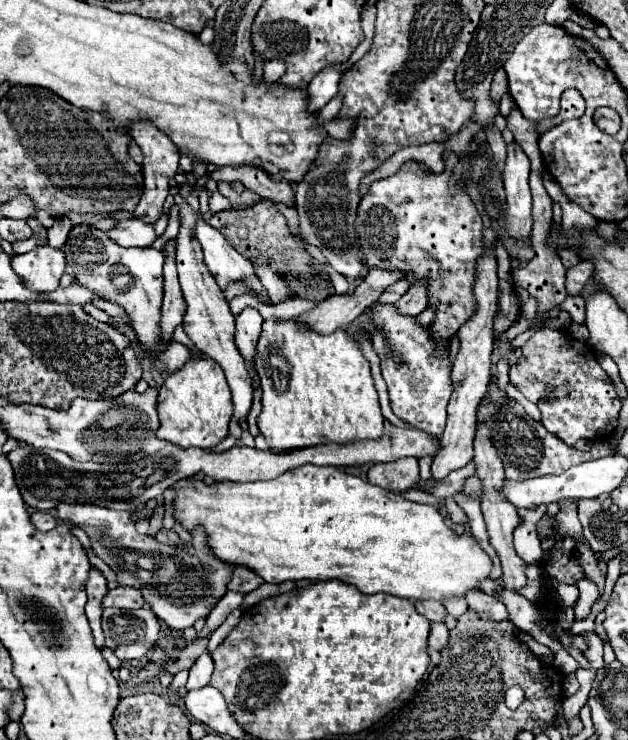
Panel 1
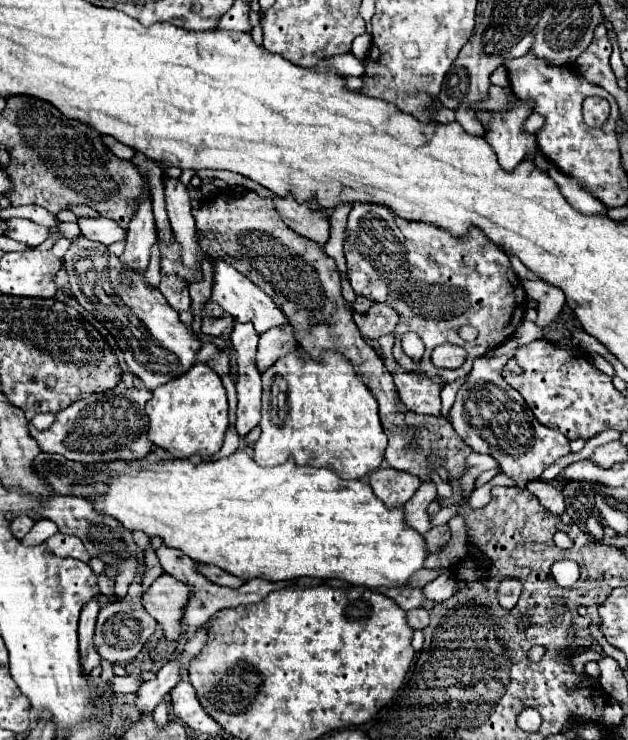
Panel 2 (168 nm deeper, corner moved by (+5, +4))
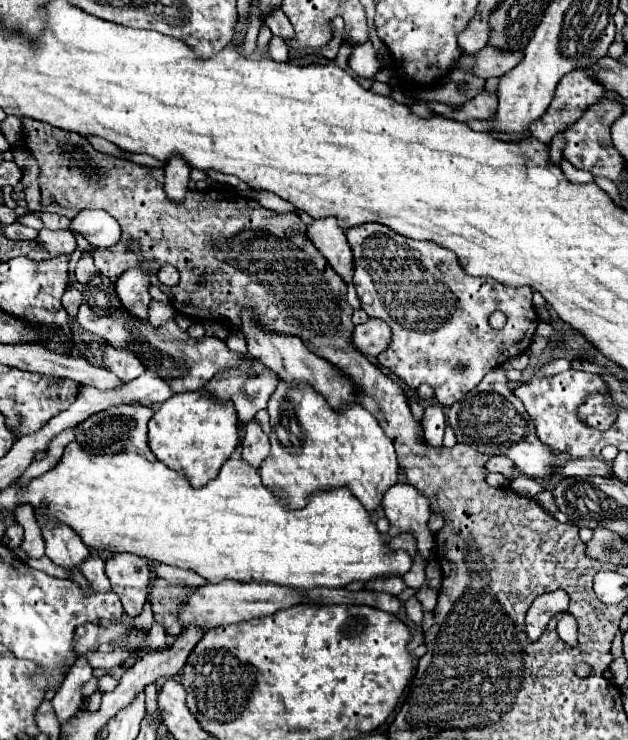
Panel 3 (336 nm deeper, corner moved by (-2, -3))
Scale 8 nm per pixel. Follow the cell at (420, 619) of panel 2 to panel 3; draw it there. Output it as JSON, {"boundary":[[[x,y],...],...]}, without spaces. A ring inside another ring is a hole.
{"boundary":[[[409,598],[409,600],[405,602],[405,610],[407,610],[407,616],[409,616],[417,626],[423,624],[423,610],[421,610],[421,604],[419,604],[417,598]]]}

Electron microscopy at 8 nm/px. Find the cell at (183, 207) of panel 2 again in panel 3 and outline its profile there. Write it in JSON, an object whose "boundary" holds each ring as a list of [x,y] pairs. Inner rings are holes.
{"boundary":[[[169,160],[165,164],[165,194],[169,200],[181,204],[187,194],[187,182],[189,182],[189,172],[191,168],[185,168],[181,160]]]}

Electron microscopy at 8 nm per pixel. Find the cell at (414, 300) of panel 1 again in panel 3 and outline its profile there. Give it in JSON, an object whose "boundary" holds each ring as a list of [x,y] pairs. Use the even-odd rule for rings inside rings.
{"boundary":[[[369,318],[365,324],[355,326],[353,344],[367,356],[379,356],[391,342],[391,328],[381,318]]]}

